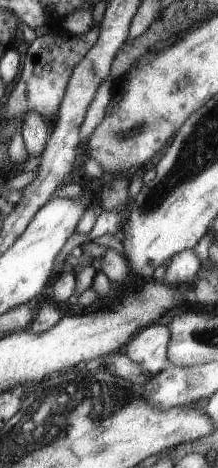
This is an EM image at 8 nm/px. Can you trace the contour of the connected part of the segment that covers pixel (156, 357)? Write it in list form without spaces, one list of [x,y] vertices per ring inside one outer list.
[[[152,324],[143,327],[129,339],[121,352],[130,361],[141,365],[152,377],[154,373],[169,366],[166,361],[169,335],[170,330],[166,324]]]

